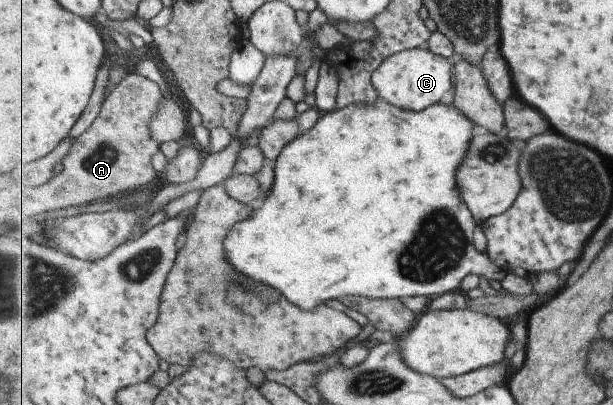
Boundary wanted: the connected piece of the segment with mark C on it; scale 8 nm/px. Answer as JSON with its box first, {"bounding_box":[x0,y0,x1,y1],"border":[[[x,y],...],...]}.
{"bounding_box":[372,46,454,112],"border":[[[425,46],[391,55],[374,72],[372,81],[381,99],[399,108],[421,112],[437,103],[448,101],[454,90],[454,60],[433,54]]]}

